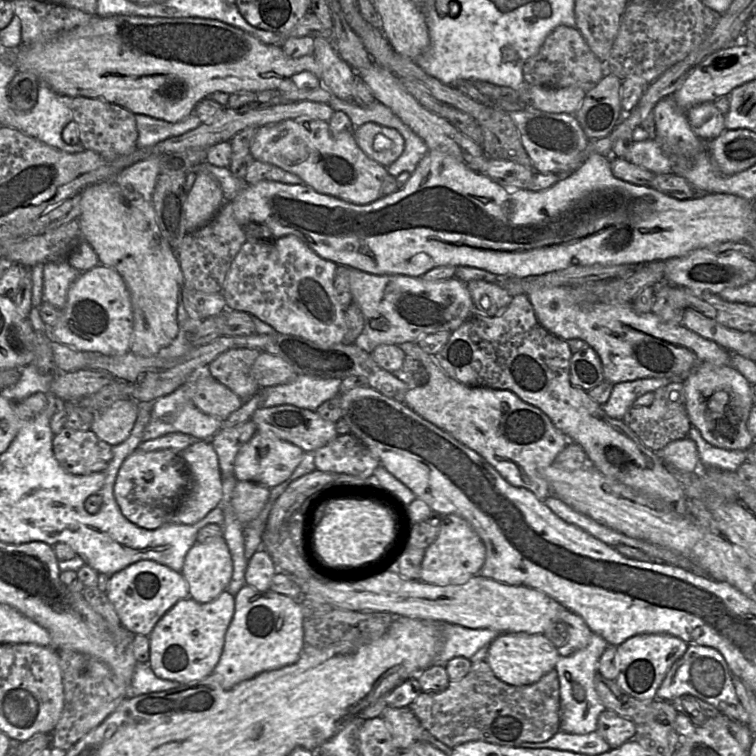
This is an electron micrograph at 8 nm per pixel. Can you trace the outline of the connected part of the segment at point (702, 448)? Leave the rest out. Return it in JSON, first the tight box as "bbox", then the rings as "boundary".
{"bbox":[687,426,747,471],"boundary":[[[691,426],[687,437],[696,443],[702,467],[716,468],[725,471],[736,471],[747,461],[746,451],[718,448],[703,439],[699,430]]]}

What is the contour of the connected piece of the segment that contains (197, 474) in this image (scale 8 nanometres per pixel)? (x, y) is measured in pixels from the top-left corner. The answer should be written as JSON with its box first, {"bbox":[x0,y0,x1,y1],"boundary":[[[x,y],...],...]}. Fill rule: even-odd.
{"bbox":[167,441,222,525],"boundary":[[[197,441],[179,453],[186,467],[190,485],[186,495],[170,515],[167,523],[192,525],[219,506],[222,498],[222,476],[217,453],[210,441]]]}

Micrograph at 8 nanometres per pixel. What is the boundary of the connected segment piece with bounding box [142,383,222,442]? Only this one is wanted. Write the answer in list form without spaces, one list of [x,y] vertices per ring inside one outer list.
[[[190,384],[154,400],[151,417],[142,442],[170,433],[184,433],[198,440],[209,440],[221,430],[222,419],[200,411],[192,401]]]

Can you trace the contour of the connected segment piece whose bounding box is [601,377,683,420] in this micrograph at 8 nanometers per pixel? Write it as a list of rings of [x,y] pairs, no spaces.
[[[641,378],[633,381],[619,382],[613,385],[609,399],[601,405],[602,410],[611,418],[622,420],[628,409],[640,396],[654,392],[660,387],[683,379],[671,378]]]

